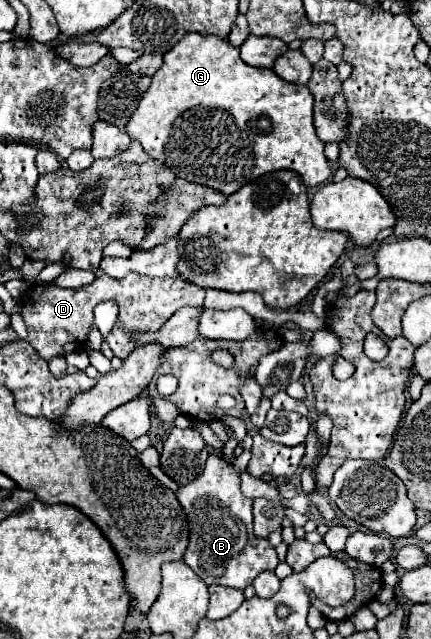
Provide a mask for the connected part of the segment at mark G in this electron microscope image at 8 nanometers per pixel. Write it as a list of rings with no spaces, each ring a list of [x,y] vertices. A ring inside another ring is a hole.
[[[189,33],[179,45],[167,51],[165,63],[151,77],[151,85],[127,121],[125,131],[177,177],[211,187],[223,195],[231,195],[253,179],[281,169],[295,171],[307,187],[325,183],[331,177],[329,161],[323,153],[325,145],[313,127],[313,97],[309,89],[279,79],[271,69],[245,65],[239,49],[231,47],[227,39]]]

